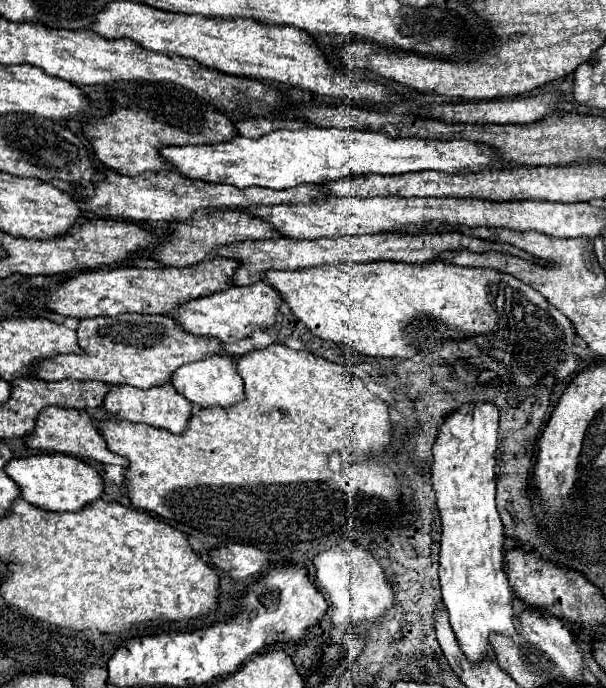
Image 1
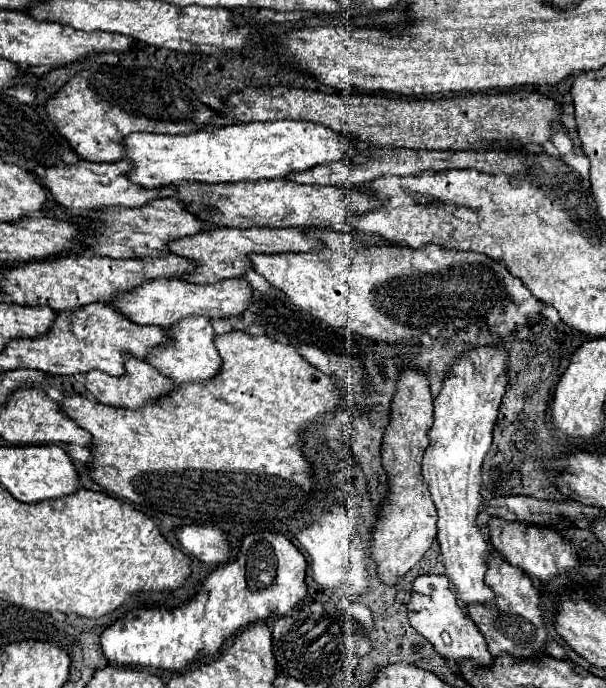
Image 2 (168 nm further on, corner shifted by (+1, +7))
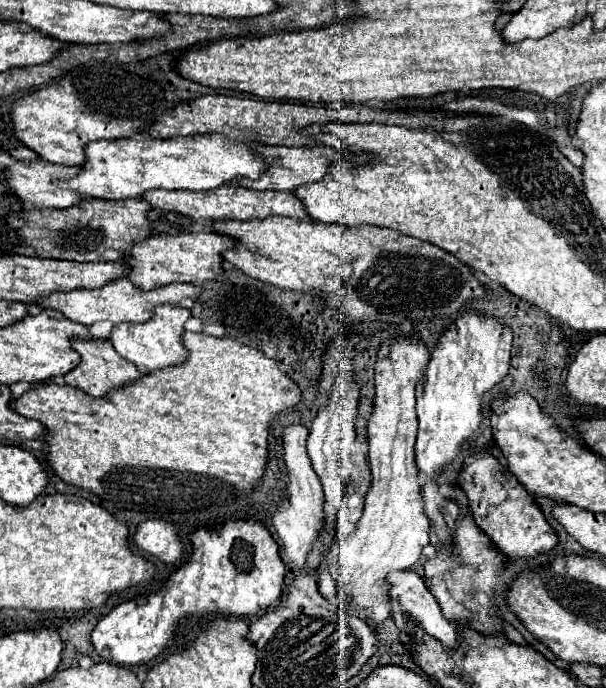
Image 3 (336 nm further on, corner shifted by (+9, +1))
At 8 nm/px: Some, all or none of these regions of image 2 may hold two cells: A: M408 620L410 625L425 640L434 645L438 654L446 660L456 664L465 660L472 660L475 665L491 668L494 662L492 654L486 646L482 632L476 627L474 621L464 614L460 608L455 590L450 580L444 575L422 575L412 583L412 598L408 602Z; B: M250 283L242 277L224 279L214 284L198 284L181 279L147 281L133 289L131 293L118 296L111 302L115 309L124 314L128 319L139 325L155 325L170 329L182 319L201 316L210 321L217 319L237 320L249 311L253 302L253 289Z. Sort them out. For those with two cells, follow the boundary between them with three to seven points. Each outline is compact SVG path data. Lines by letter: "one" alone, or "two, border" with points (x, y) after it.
A: one
B: one

